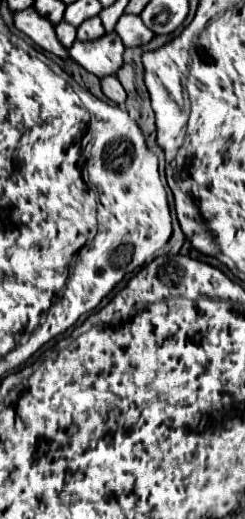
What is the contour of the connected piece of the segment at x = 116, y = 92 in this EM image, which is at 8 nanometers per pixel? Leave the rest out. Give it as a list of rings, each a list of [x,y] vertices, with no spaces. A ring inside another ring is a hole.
[[[108,75],[106,79],[100,79],[100,85],[102,85],[102,91],[104,91],[104,95],[110,99],[110,101],[114,101],[114,103],[124,103],[124,99],[126,99],[126,91],[124,91],[124,87],[120,85],[120,81],[114,77],[114,75]]]

